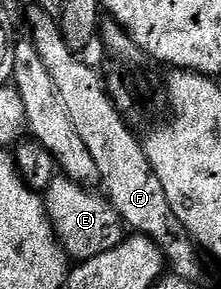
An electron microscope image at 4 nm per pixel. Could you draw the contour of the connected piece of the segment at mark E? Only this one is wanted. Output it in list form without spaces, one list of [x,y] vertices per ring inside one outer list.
[[[61,173],[55,174],[51,183],[44,188],[46,212],[54,235],[62,242],[67,256],[74,261],[100,257],[100,253],[116,249],[116,245],[120,245],[124,238],[122,218],[118,216],[105,194],[95,191]]]

